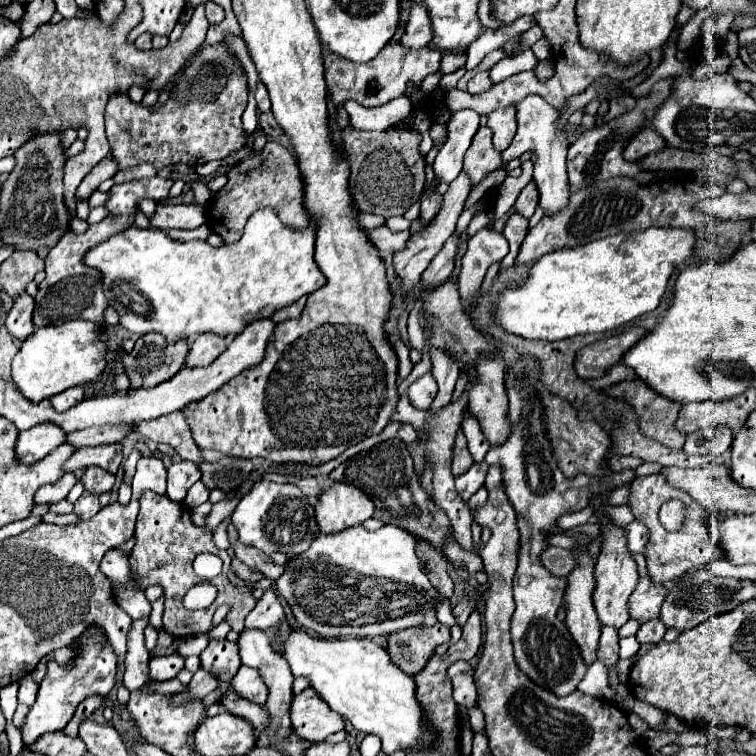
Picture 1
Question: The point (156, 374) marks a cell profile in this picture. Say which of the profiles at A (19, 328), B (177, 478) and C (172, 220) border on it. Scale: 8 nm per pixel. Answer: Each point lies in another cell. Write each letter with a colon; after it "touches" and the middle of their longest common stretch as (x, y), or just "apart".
A: apart
B: apart
C: apart

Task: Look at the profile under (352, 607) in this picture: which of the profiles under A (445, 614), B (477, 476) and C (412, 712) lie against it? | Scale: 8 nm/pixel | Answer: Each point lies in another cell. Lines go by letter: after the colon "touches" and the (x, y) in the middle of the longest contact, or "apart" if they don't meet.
A: touches (436, 609)
B: apart
C: touches (346, 638)

